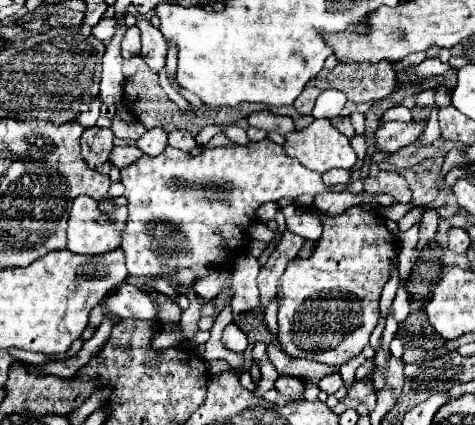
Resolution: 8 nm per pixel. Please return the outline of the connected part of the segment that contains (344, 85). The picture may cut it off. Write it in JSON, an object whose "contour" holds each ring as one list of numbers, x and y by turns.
{"contour":[[383,60,383,62,377,62,377,64,371,64,371,62,355,62,355,64,337,64,331,72,321,72,321,76,317,76,315,80,311,80,305,88,305,92,297,98,295,102,295,108,301,112,301,114,309,114,307,108,313,108,313,102,315,98,319,96,319,92,323,90,329,90,329,88,335,88,335,90,341,90,347,100,351,102,373,102,373,100,383,100,385,96,389,96,397,86,397,80,395,80,395,70,391,66,391,62]]}

